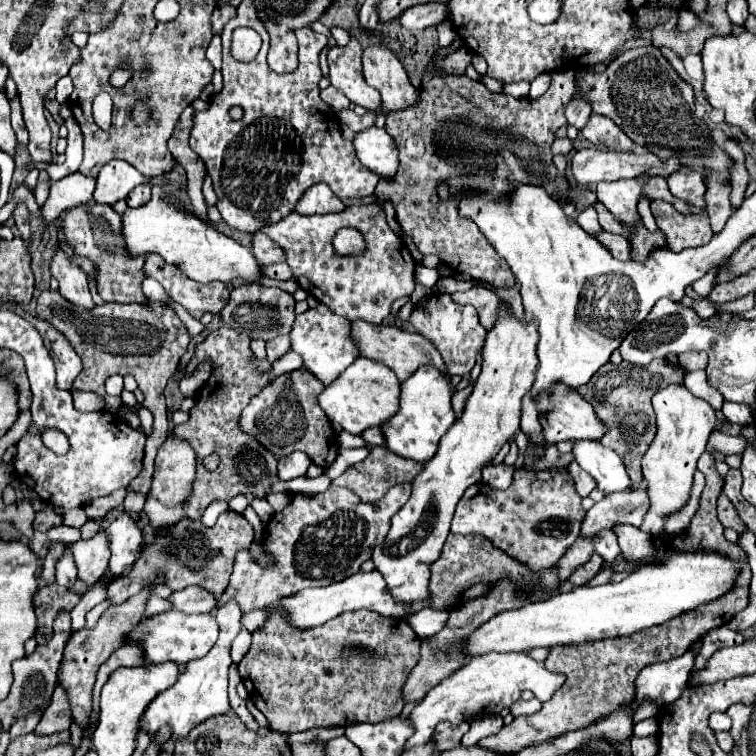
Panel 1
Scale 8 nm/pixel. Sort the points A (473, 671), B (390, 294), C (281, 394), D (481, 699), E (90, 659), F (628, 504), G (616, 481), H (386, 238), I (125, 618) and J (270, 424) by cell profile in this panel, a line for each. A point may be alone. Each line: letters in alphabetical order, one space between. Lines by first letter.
A D
B H
C J
E I
F
G

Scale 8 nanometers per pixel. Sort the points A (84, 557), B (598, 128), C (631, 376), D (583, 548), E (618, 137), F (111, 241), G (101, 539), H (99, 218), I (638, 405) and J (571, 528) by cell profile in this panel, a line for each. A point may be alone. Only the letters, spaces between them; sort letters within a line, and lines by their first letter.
A G
B E
C I
D
F H
J

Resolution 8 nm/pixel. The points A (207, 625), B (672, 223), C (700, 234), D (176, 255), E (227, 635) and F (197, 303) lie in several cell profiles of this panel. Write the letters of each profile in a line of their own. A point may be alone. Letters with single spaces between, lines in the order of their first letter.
A
B C
D
E
F

